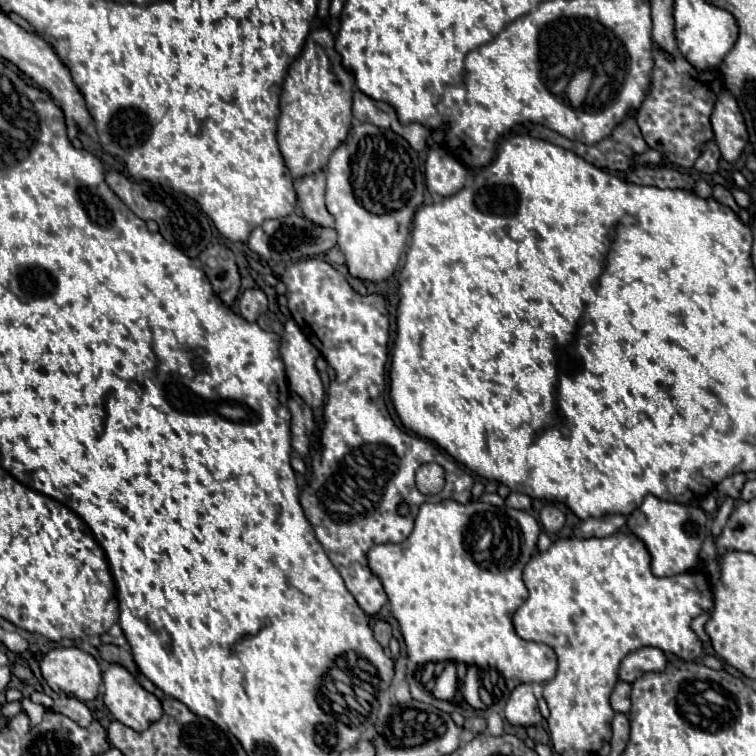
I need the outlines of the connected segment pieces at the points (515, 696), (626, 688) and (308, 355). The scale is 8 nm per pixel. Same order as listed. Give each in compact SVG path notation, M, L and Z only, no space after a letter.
M519 684L511 692L511 698L505 706L505 718L513 726L535 726L543 720L529 684Z
M617 682L615 690L611 694L611 706L615 712L623 712L623 714L629 712L629 708L631 708L629 694L631 694L631 684L629 682Z
M287 320L281 336L281 358L285 362L291 390L297 392L311 408L323 406L323 384L315 368L317 356L317 348L311 346L299 326L293 320Z

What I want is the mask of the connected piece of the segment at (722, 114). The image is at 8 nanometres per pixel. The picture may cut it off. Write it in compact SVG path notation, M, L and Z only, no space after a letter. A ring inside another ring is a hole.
M727 88L721 90L719 100L715 102L715 112L711 114L711 128L715 134L715 142L719 144L721 156L727 162L739 158L747 144L747 128L743 114L739 112L735 96Z

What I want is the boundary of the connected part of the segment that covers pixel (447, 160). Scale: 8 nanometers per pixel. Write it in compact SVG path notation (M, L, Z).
M435 148L429 150L425 162L425 184L431 194L453 196L465 184L465 168L463 164L447 150Z

